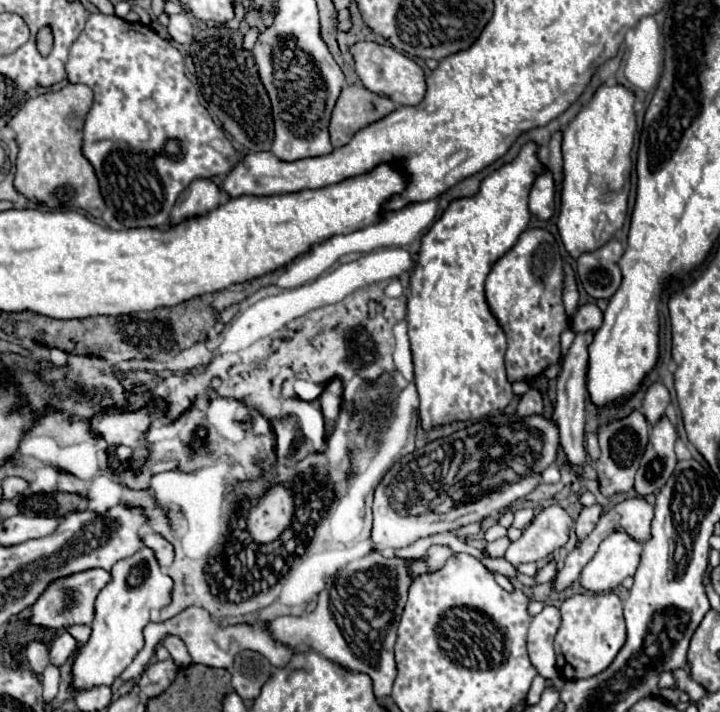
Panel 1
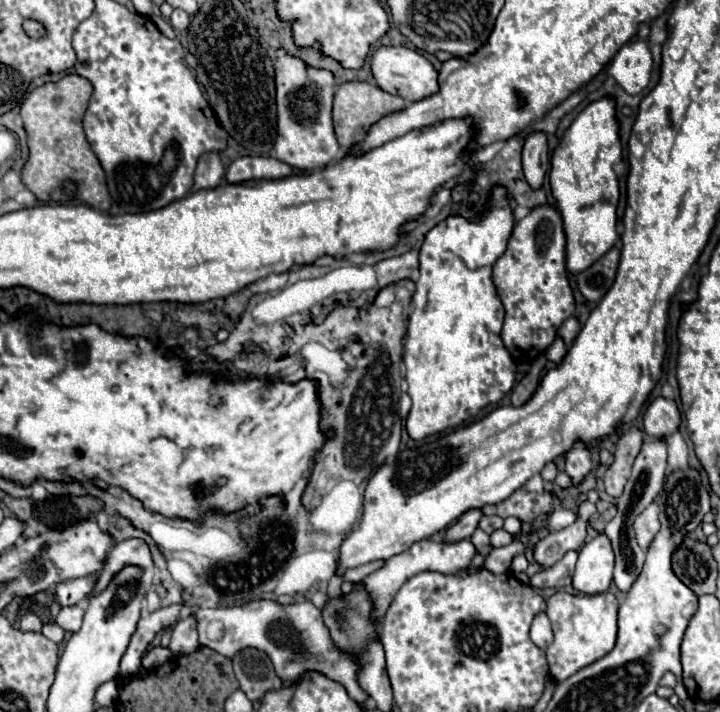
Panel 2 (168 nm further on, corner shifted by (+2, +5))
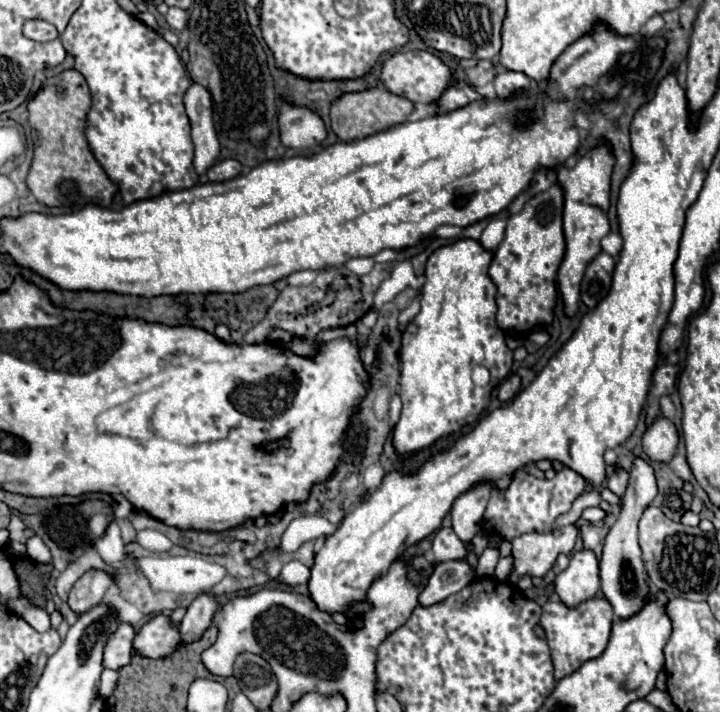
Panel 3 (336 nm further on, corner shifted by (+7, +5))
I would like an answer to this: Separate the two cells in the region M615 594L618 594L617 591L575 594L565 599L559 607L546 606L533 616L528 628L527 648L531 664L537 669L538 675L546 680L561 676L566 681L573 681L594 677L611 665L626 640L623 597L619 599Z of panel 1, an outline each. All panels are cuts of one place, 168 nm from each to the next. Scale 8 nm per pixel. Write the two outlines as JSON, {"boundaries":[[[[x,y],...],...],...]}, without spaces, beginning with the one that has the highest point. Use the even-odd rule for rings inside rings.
{"boundaries":[[[[617,591],[598,594],[584,592],[565,599],[559,605],[561,625],[559,625],[555,635],[554,648],[556,651],[556,669],[558,669],[562,679],[573,681],[598,675],[611,665],[619,650],[623,648],[626,640],[626,624],[622,609],[623,597],[619,599],[615,594],[618,594]]],[[[546,606],[533,620],[528,628],[527,648],[531,664],[537,669],[538,675],[546,680],[560,676],[556,669],[556,651],[554,648],[555,635],[561,625],[561,616],[558,607]]]]}

